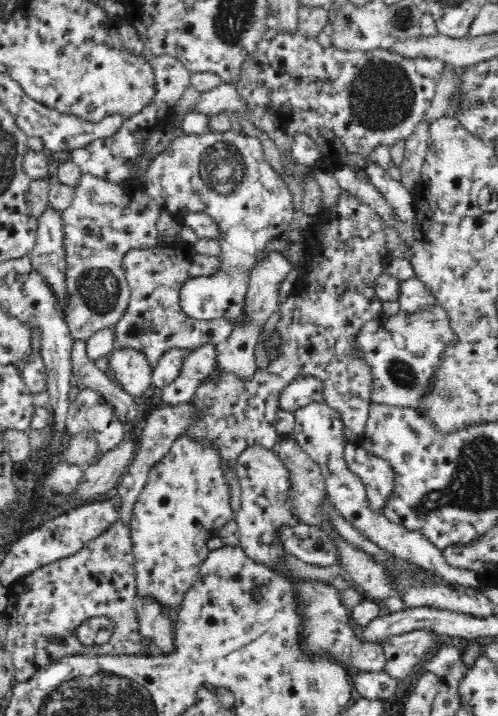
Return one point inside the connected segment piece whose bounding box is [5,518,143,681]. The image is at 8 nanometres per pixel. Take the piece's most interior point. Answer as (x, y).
(45, 607)

